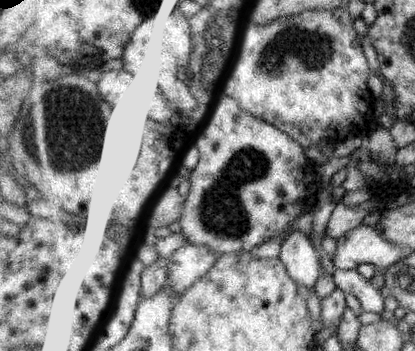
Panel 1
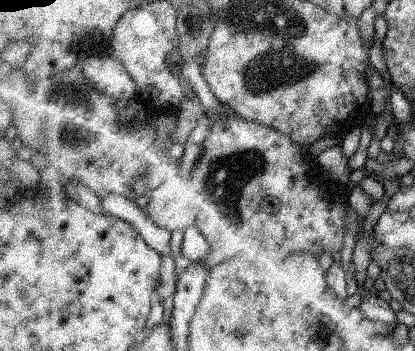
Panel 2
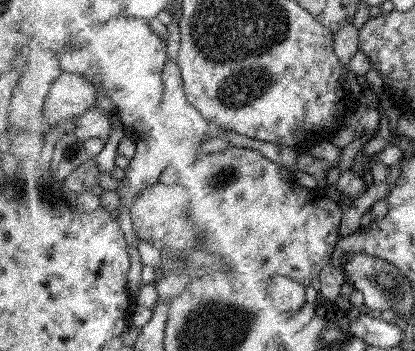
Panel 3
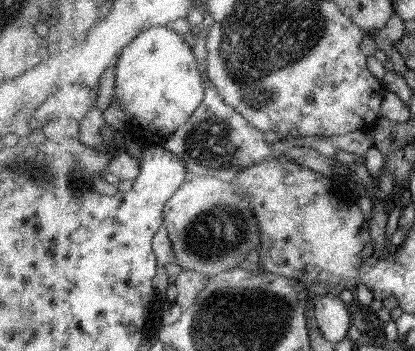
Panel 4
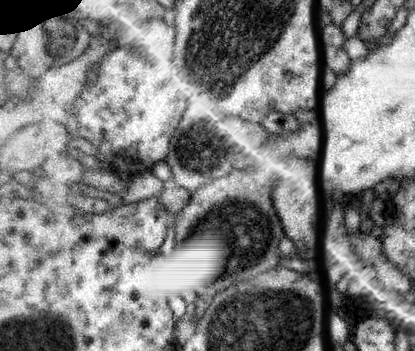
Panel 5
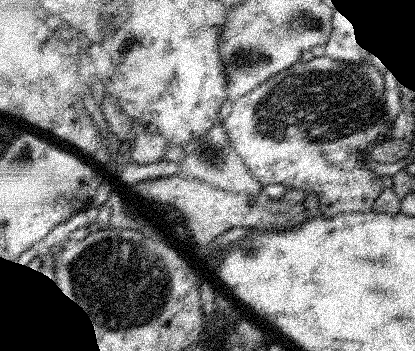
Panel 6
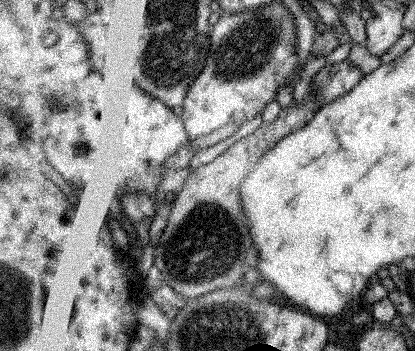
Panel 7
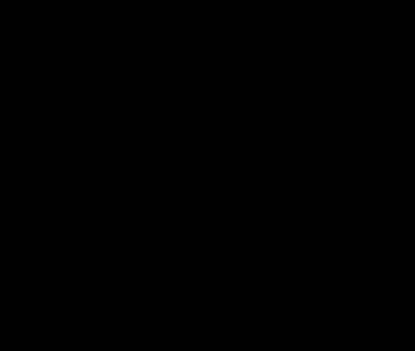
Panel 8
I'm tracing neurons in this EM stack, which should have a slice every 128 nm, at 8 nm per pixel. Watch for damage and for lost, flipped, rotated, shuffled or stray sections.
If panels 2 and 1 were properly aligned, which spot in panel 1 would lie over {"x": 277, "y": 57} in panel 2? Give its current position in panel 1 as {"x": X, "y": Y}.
{"x": 269, "y": 62}

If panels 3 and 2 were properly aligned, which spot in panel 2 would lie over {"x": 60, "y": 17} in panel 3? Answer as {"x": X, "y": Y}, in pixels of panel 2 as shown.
{"x": 64, "y": 7}

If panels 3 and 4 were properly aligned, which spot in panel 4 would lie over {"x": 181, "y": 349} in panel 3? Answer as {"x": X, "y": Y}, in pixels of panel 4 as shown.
{"x": 211, "y": 340}

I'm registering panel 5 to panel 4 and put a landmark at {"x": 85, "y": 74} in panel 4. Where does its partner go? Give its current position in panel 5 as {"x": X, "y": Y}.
{"x": 67, "y": 100}

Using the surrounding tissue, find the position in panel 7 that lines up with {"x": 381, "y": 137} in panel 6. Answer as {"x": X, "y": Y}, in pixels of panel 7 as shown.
{"x": 323, "y": 26}

